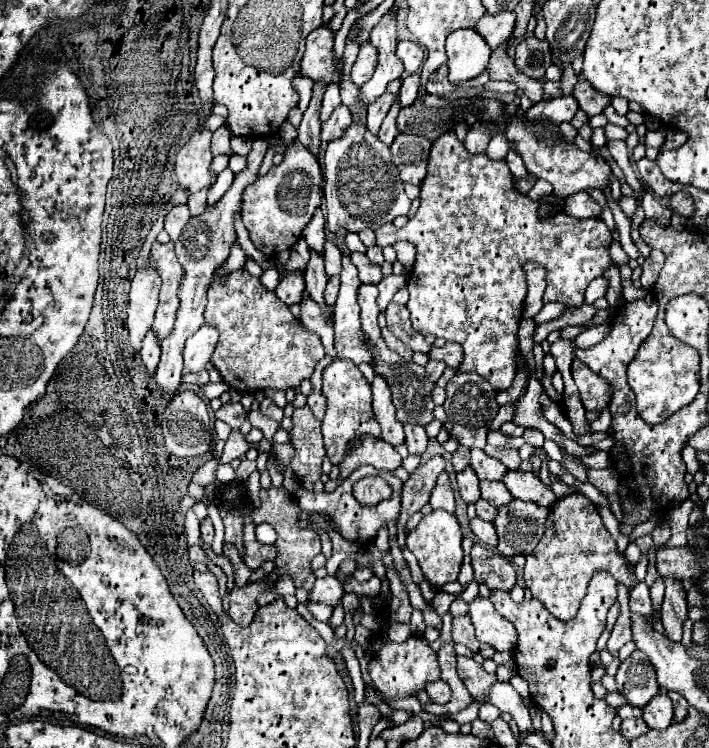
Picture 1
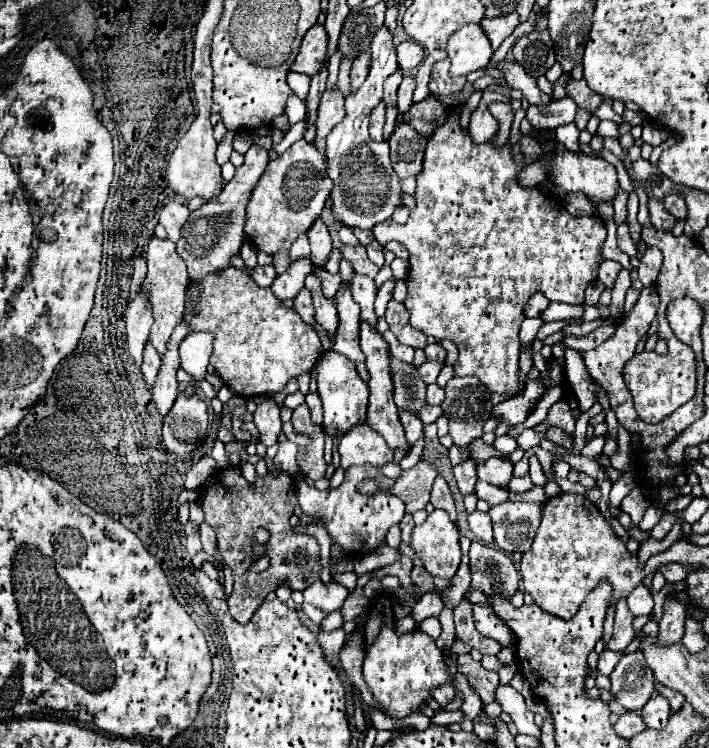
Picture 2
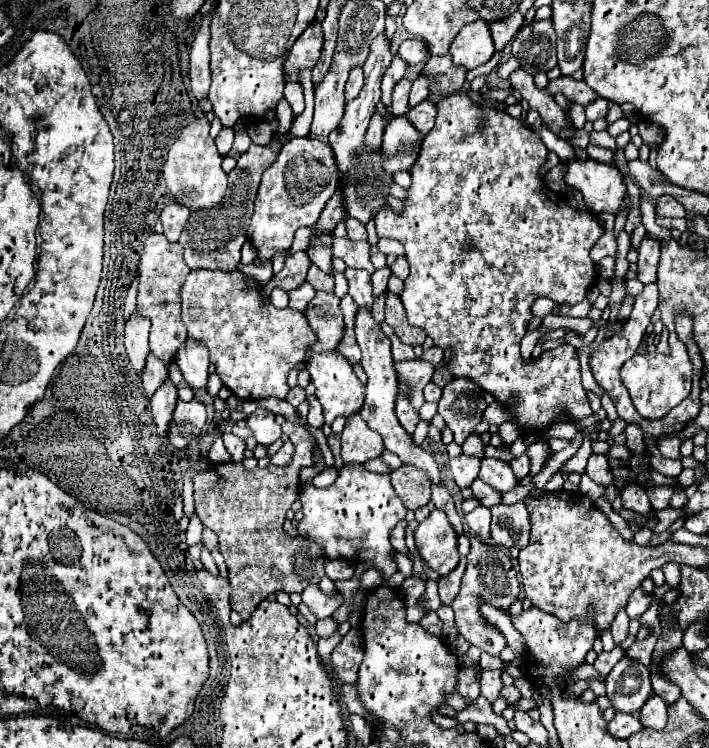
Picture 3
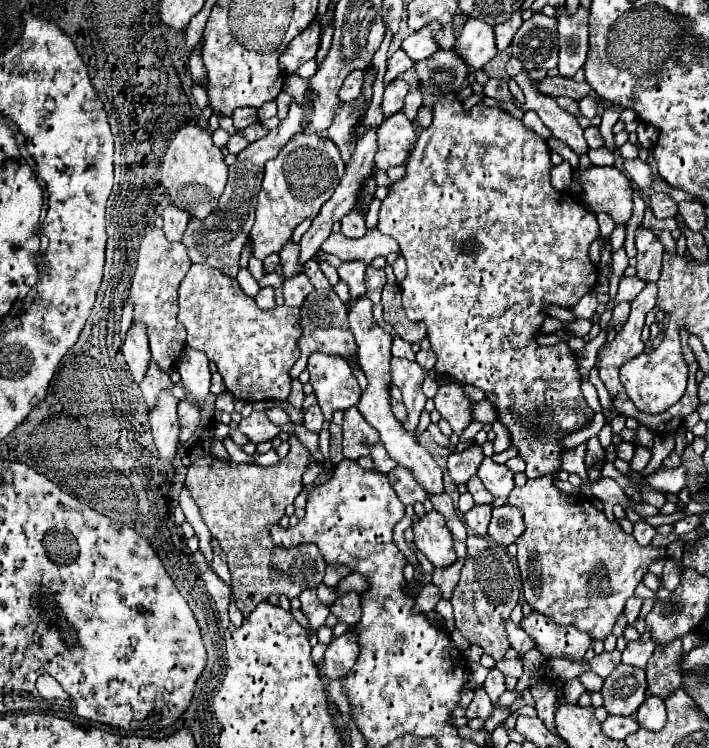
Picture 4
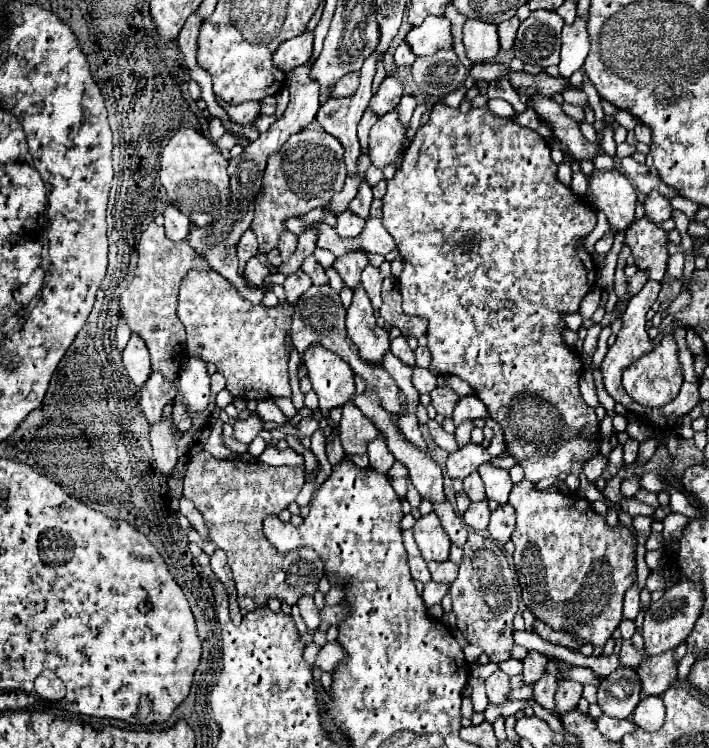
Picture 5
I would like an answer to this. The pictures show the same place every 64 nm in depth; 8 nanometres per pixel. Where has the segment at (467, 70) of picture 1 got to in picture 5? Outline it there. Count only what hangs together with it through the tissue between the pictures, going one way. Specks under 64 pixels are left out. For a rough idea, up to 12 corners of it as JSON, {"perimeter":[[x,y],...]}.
{"perimeter":[[468,18],[464,48],[472,62],[500,50],[498,26]]}

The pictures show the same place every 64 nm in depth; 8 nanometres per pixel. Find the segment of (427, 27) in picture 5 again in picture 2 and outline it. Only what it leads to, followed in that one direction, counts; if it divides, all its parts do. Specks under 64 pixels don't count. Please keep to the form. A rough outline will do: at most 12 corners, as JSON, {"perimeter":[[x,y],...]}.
{"perimeter":[[414,40],[398,44],[398,64],[406,70],[424,60]]}

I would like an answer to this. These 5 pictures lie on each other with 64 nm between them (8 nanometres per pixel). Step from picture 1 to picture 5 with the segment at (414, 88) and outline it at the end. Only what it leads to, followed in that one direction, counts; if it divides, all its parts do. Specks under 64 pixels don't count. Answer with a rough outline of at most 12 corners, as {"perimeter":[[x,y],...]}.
{"perimeter":[[382,80],[368,108],[382,116],[398,104],[402,82]]}

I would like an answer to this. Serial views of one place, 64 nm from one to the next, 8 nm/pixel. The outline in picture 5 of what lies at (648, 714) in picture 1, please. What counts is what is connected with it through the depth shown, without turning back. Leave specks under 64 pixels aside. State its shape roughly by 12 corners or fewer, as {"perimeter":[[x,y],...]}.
{"perimeter":[[646,696],[632,714],[632,722],[654,732],[664,724],[660,696]]}

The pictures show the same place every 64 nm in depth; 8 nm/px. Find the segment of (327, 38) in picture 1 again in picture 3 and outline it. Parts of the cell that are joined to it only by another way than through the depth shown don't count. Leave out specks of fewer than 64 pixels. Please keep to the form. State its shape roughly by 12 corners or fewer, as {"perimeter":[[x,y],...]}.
{"perimeter":[[312,22],[294,42],[285,73],[314,68],[322,50],[320,22]]}

